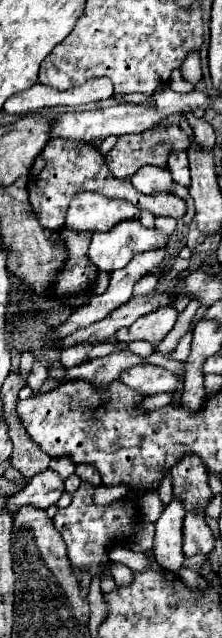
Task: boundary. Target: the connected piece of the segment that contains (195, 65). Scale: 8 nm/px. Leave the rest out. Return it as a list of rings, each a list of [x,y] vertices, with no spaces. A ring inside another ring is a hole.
[[[191,53],[191,57],[185,59],[185,65],[181,67],[181,73],[191,83],[197,83],[201,79],[201,61],[199,61],[197,53]]]

